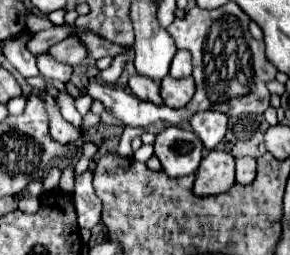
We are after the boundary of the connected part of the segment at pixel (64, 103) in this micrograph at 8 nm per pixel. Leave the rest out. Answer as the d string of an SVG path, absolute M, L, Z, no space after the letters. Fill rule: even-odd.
M61 92L57 98L55 98L57 102L59 102L59 108L61 108L61 114L63 114L63 118L67 120L67 122L71 122L81 134L85 134L85 128L83 128L83 116L75 110L75 106L73 106L73 100L69 98L69 94L65 94L65 92Z

